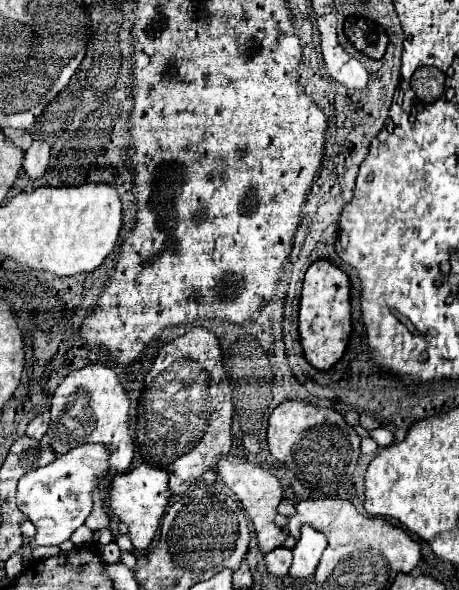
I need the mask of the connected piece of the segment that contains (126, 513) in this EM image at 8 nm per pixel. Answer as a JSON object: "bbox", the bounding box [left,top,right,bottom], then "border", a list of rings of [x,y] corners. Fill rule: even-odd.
{"bbox":[106,465,170,551],"border":[[[138,465],[136,469],[132,469],[128,473],[114,475],[106,505],[108,505],[108,511],[112,517],[116,517],[128,525],[128,535],[132,539],[132,547],[136,551],[146,551],[160,527],[168,499],[170,499],[168,473],[158,467]]]}

